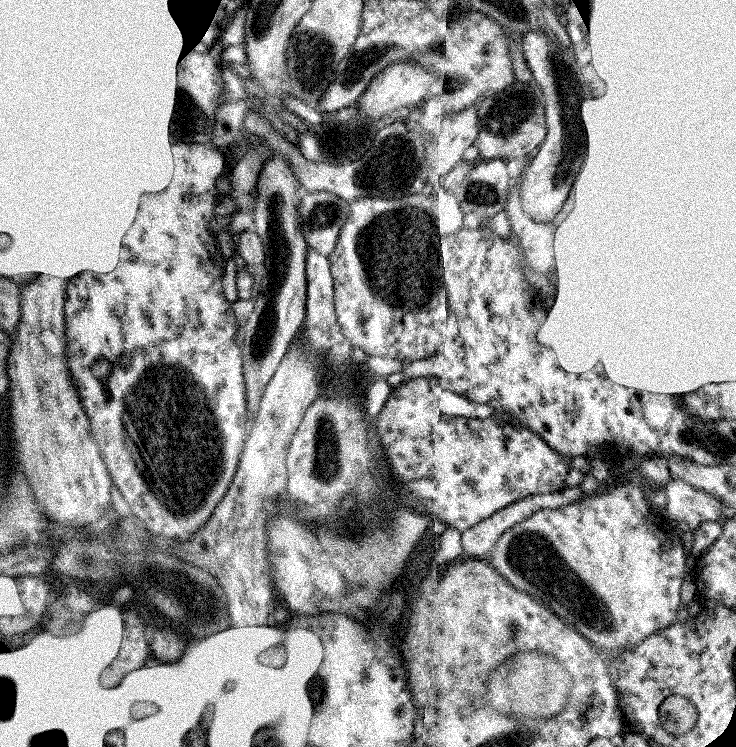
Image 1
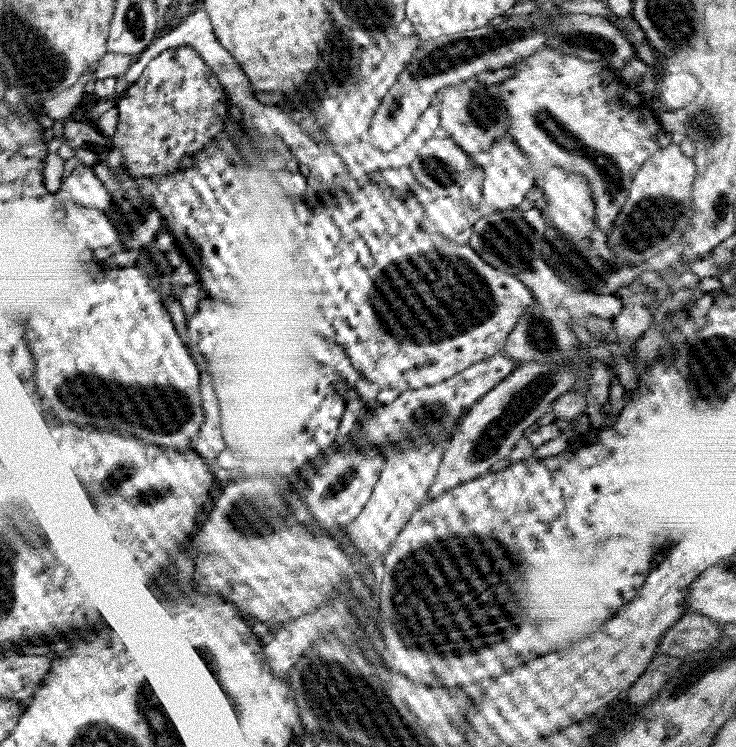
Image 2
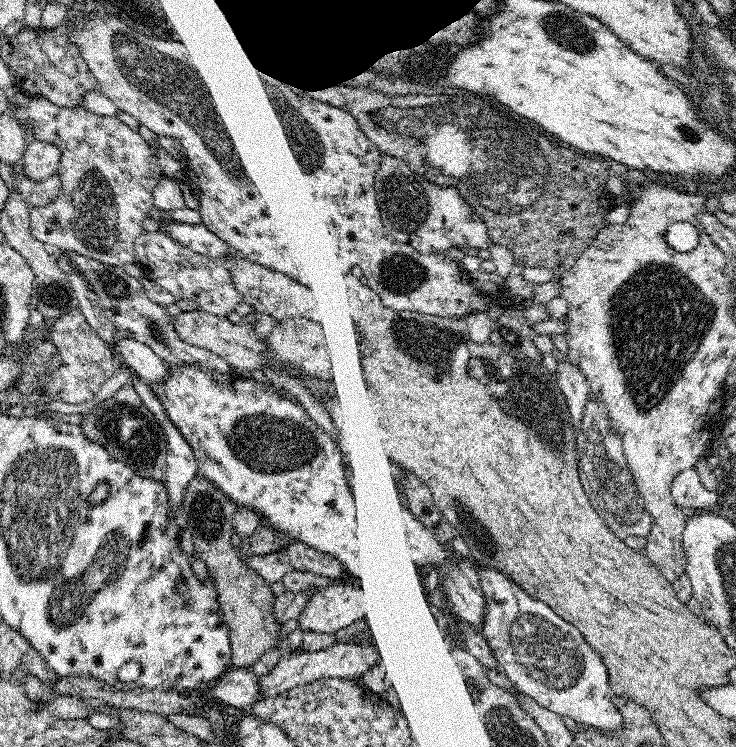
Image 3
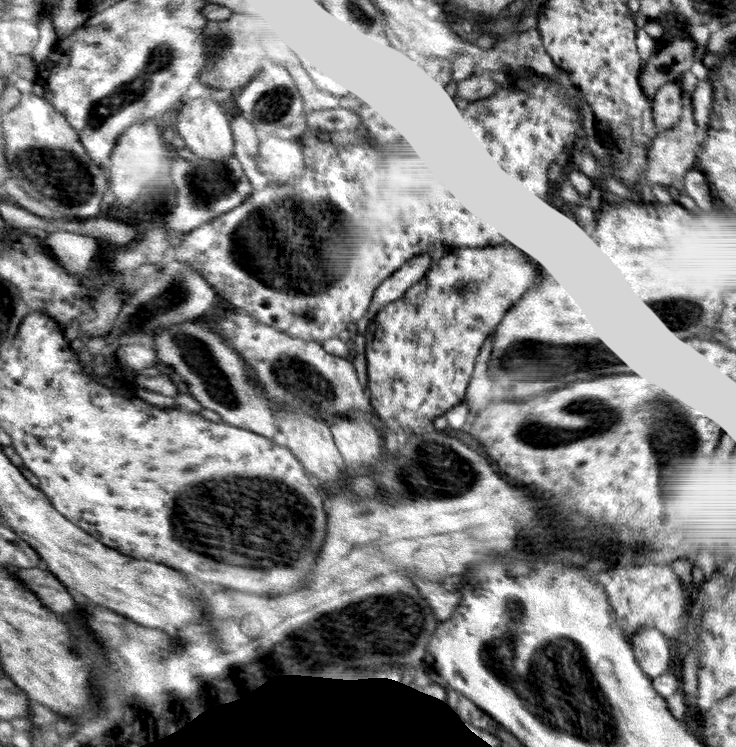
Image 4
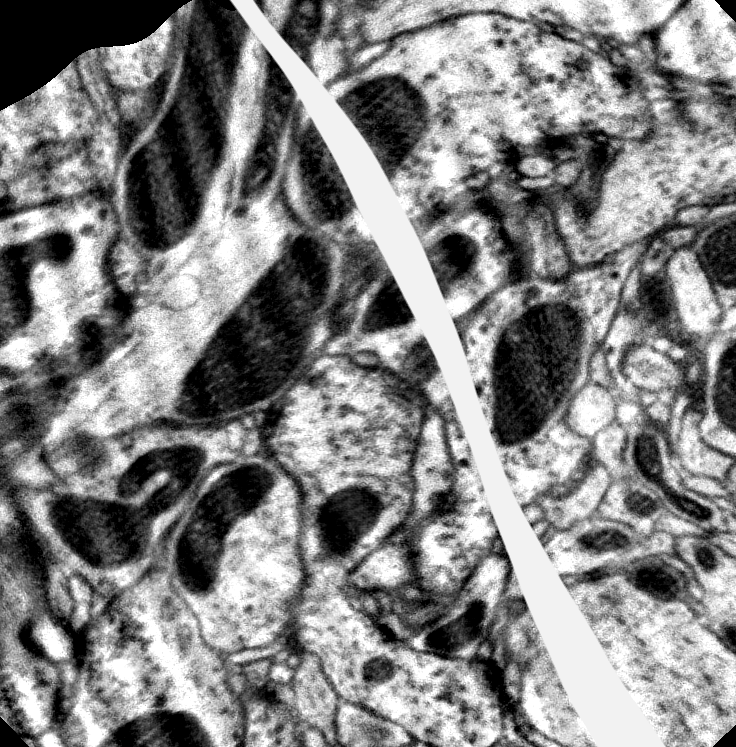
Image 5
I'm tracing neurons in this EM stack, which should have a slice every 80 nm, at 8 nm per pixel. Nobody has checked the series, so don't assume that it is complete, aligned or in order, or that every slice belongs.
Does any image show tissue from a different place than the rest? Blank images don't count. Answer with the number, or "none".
3

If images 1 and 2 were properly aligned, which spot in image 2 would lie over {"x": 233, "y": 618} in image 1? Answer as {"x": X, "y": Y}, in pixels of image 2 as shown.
{"x": 298, "y": 665}

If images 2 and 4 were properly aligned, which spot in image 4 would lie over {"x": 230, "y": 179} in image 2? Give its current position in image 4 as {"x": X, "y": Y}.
{"x": 530, "y": 91}

